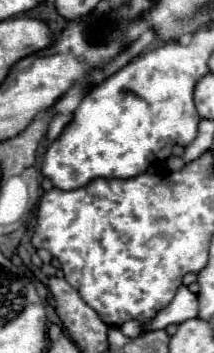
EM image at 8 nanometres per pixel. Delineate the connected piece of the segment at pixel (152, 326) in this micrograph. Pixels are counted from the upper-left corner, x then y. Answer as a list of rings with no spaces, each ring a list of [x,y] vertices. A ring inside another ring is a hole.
[[[181,285],[173,301],[163,311],[159,311],[157,317],[147,325],[147,331],[165,329],[167,325],[173,325],[173,323],[179,325],[193,317],[197,317],[197,295],[193,295],[185,285]]]

